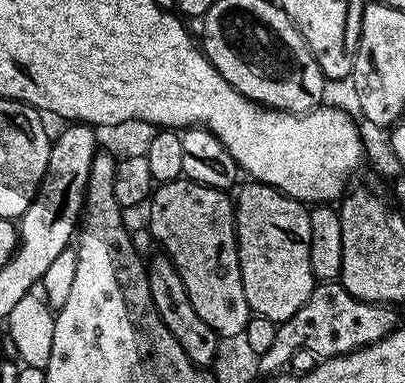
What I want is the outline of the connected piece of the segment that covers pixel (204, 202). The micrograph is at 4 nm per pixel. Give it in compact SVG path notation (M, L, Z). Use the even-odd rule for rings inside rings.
M180 180L164 182L154 187L149 199L152 206L149 234L160 242L167 257L173 260L181 280L185 284L185 292L189 292L189 300L193 308L197 308L197 316L213 328L220 339L238 339L253 317L251 305L245 300L245 288L241 280L239 267L239 242L235 239L235 208L232 199L217 188L202 186L196 182Z

